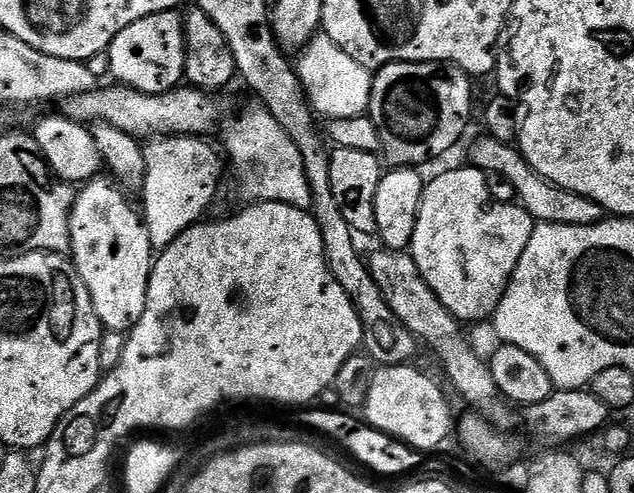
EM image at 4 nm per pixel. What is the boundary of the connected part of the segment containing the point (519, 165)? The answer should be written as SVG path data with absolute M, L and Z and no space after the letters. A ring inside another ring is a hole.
M487 135L480 138L468 149L467 164L474 169L480 169L486 175L497 173L504 181L509 181L516 188L519 204L532 217L533 221L545 225L597 225L599 221L605 220L606 214L603 207L594 203L586 195L578 195L574 191L566 191L547 181L542 175L538 175L526 163L519 148L515 144L505 143Z

